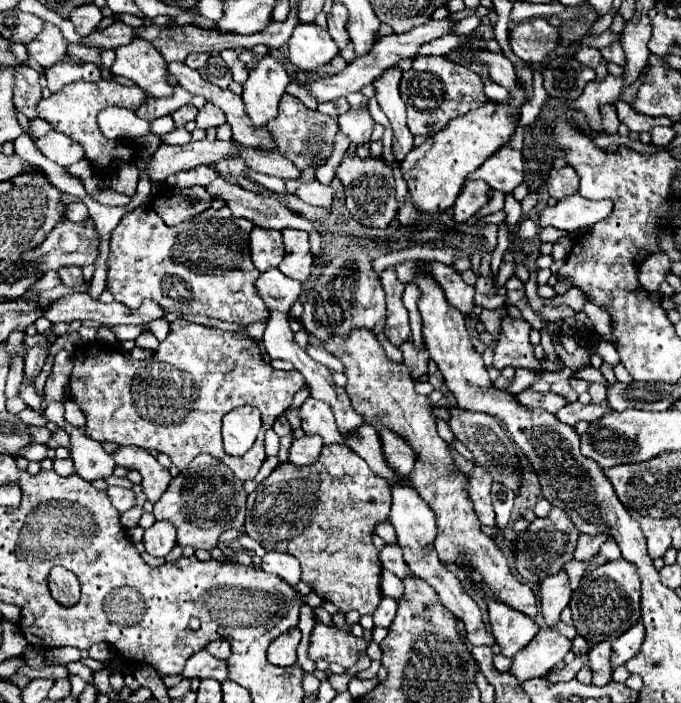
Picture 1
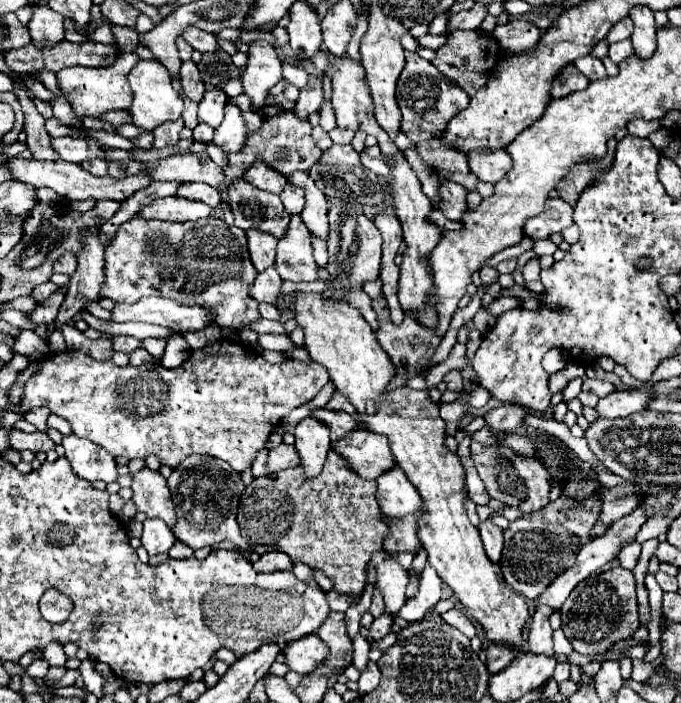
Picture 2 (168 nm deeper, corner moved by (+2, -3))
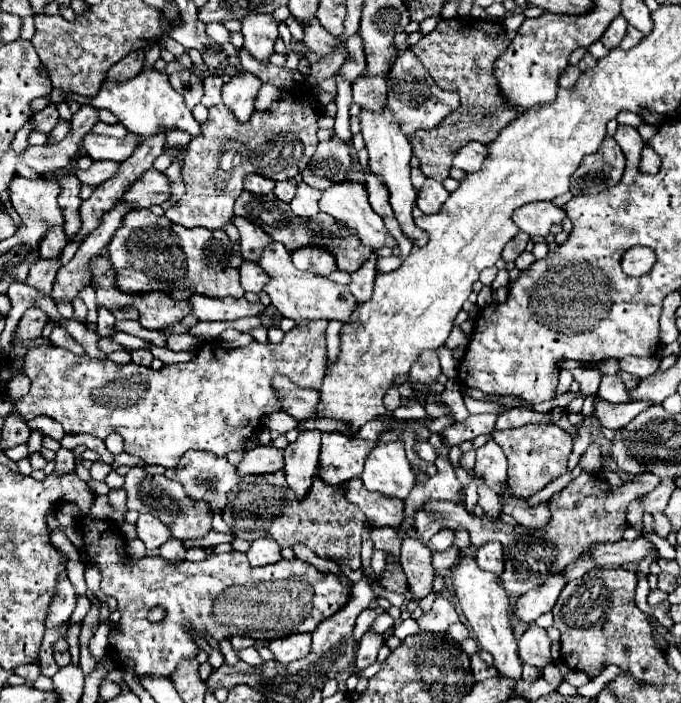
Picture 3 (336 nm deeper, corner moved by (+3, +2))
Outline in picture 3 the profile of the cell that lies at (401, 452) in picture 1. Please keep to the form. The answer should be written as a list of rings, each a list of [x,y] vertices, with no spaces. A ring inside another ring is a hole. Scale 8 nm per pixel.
[[[323,433],[319,455],[323,479],[331,485],[339,485],[355,475],[363,475],[365,459],[375,445],[377,441],[347,437],[341,433]]]

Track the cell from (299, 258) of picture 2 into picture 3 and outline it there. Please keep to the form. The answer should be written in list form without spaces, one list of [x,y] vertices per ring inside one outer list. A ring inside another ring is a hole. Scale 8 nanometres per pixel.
[[[301,183],[295,193],[295,199],[289,203],[289,207],[297,217],[313,217],[319,213],[319,205],[317,205],[319,197],[321,197],[319,189],[311,189],[305,183]]]

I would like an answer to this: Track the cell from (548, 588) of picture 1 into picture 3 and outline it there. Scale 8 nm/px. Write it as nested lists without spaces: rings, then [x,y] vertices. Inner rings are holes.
[[[529,625],[527,631],[519,639],[519,657],[527,665],[535,665],[539,669],[553,665],[551,659],[551,639],[543,627]]]

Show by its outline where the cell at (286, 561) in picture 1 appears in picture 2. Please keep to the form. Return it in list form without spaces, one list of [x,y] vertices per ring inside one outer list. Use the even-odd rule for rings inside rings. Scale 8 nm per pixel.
[[[266,552],[254,564],[256,572],[276,572],[276,570],[292,570],[292,560],[284,556],[284,552]]]

